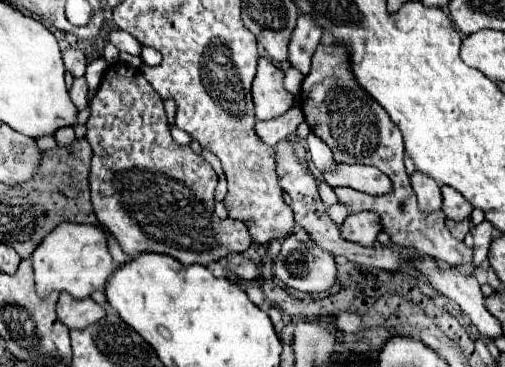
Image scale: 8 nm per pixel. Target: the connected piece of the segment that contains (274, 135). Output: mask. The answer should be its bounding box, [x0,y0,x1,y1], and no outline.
[255,106,303,146]

